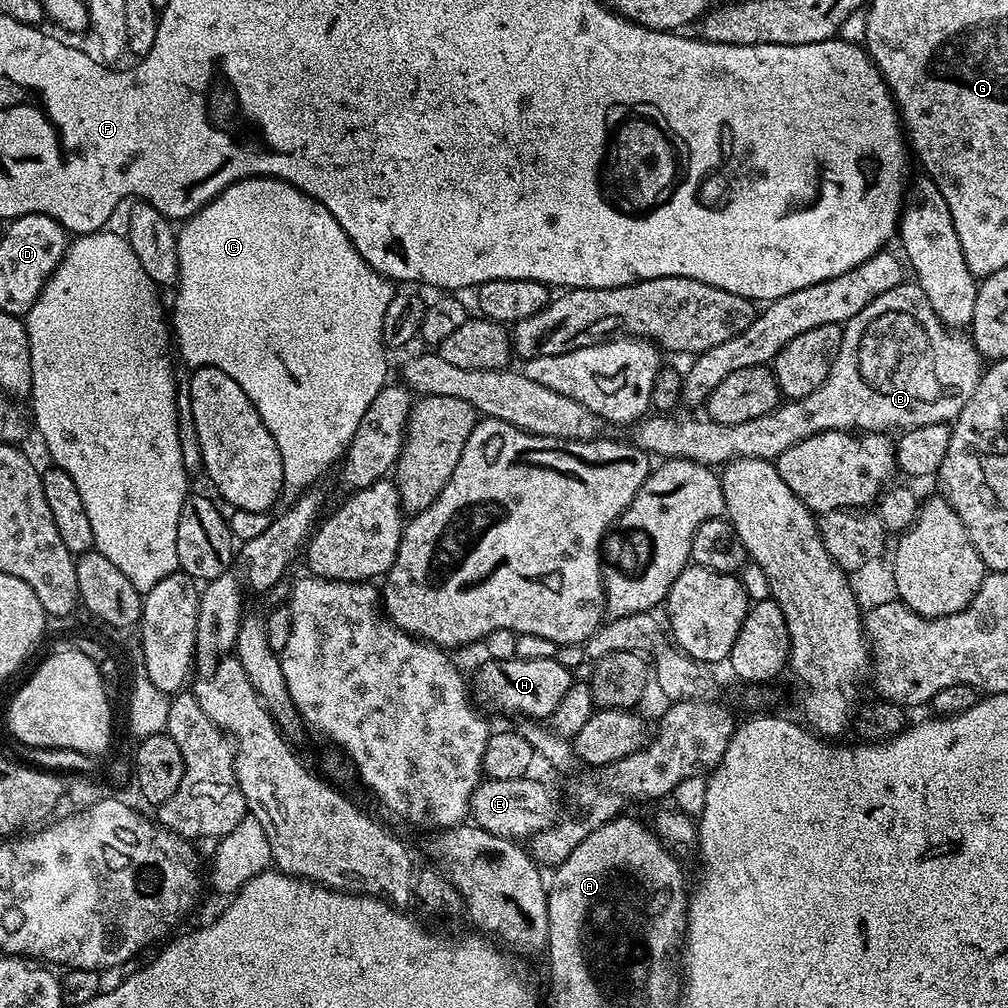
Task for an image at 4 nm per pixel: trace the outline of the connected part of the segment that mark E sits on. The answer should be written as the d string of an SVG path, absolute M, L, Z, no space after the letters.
M481 779L468 800L468 816L471 823L495 836L509 838L521 838L520 836L524 835L527 837L532 833L543 832L557 819L556 800L550 793L544 792L540 784L534 785L532 792L528 792L528 783L527 779Z

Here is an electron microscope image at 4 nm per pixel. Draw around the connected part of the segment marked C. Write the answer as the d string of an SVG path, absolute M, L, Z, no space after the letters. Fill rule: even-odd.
M252 176L249 180L234 182L226 190L222 190L222 194L215 196L206 207L189 216L179 225L176 253L180 278L175 289L177 292L176 305L172 308L172 328L176 331L180 356L189 364L189 369L217 368L222 370L222 374L230 374L230 378L234 378L234 382L242 386L242 394L246 394L246 398L254 402L254 410L258 410L266 430L270 430L278 446L278 454L282 454L283 499L288 502L297 500L319 481L316 479L335 460L337 463L347 452L348 444L354 438L354 430L358 430L366 408L386 385L388 360L384 357L386 349L382 338L382 318L394 295L393 281L387 276L379 276L364 261L362 254L354 250L350 238L346 238L346 230L338 226L338 218L334 218L334 214L330 214L330 210L326 210L322 202L307 196L301 188L287 184L284 180L276 180L273 176Z

